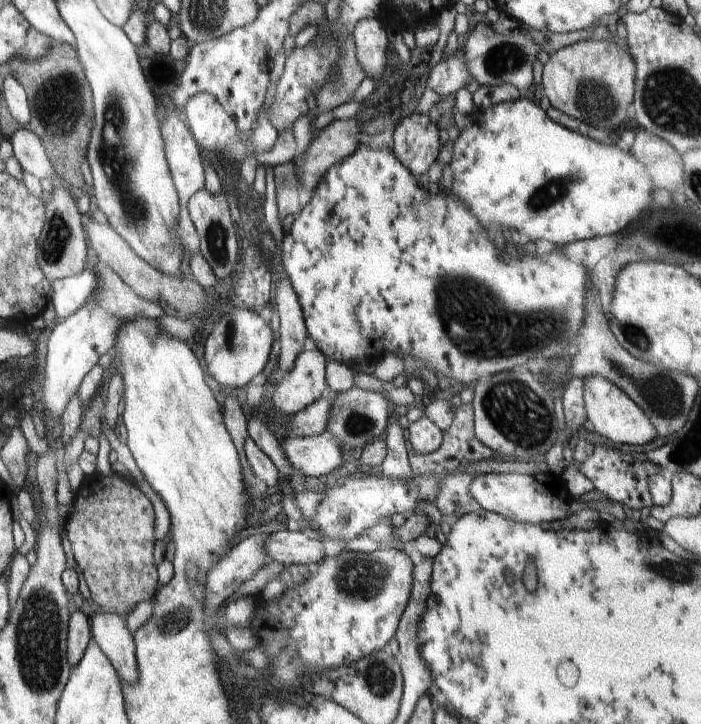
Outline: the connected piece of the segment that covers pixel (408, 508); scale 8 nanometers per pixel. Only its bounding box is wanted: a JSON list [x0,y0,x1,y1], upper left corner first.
[309,475,443,542]

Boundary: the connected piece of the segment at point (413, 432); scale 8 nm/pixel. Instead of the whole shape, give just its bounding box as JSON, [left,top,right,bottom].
[408,415,444,455]

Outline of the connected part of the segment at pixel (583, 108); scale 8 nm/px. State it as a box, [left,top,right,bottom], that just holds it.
[541,36,635,134]

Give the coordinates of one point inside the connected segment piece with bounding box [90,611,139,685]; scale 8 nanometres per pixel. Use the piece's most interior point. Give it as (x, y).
(108, 629)

